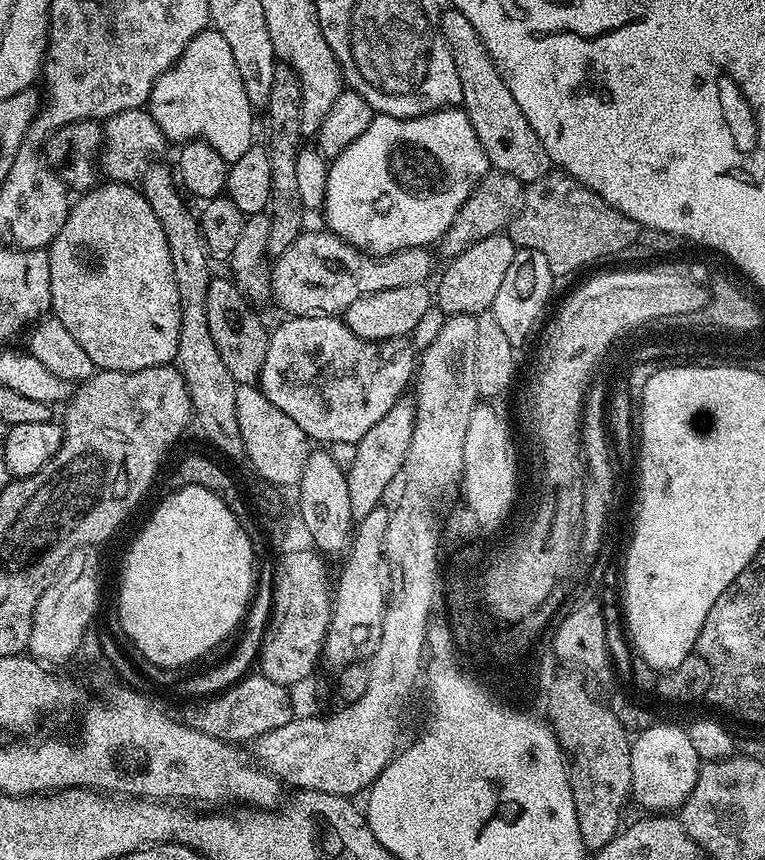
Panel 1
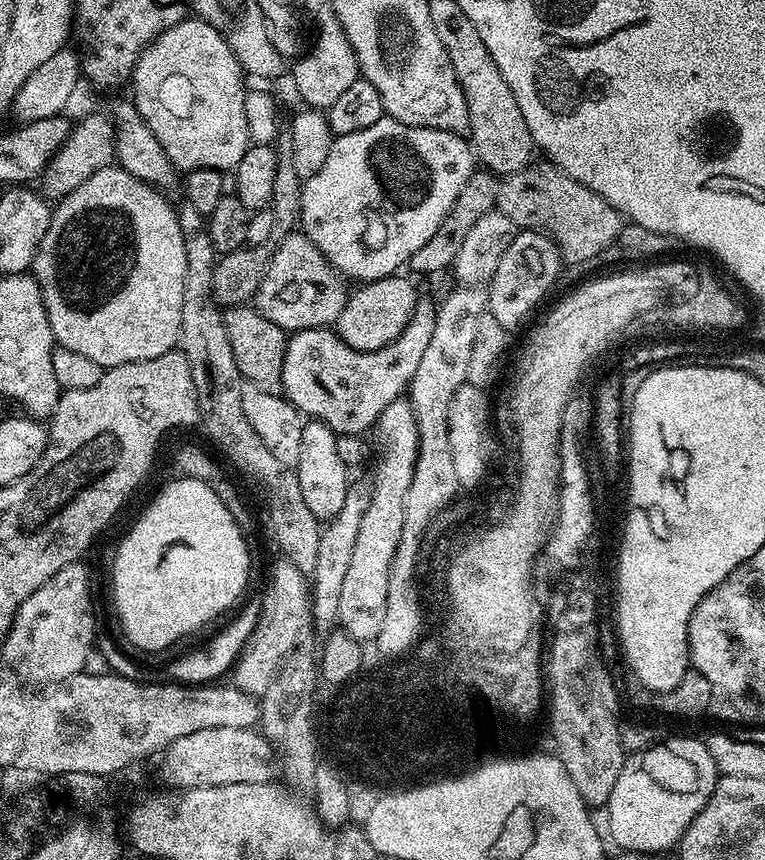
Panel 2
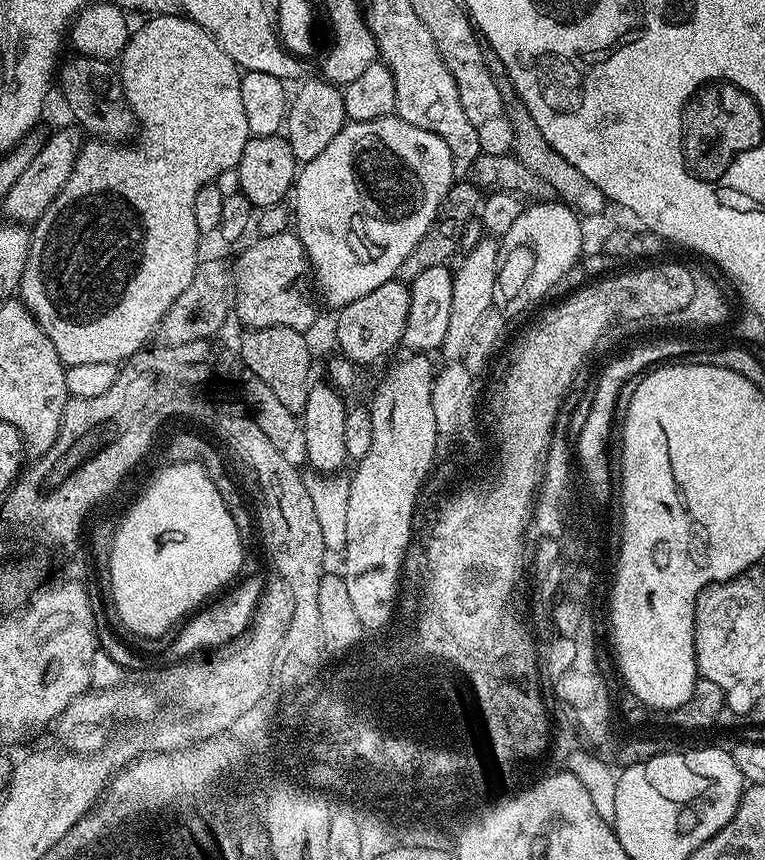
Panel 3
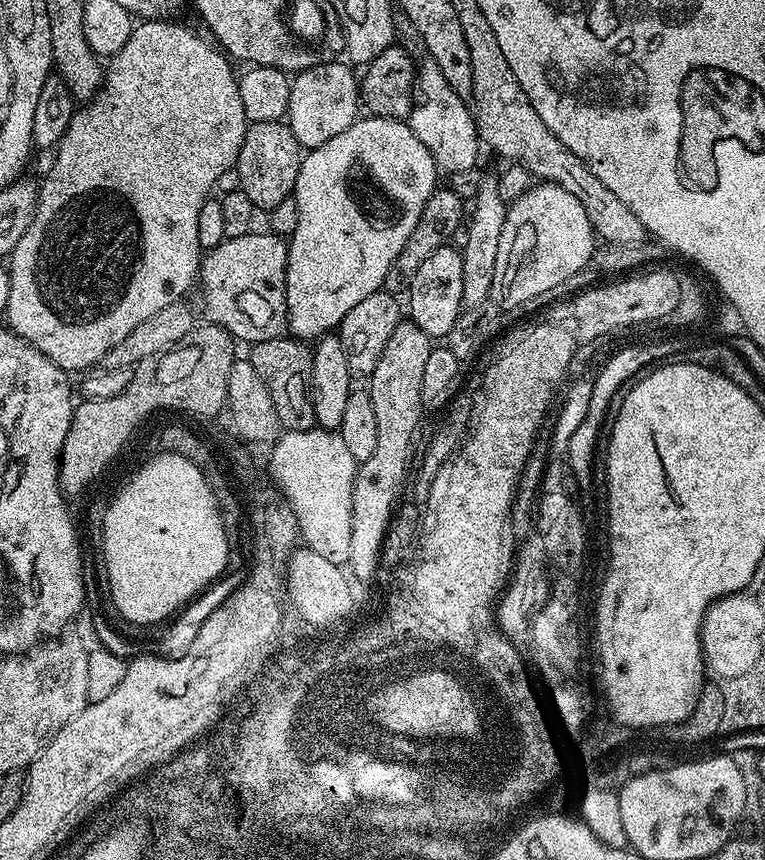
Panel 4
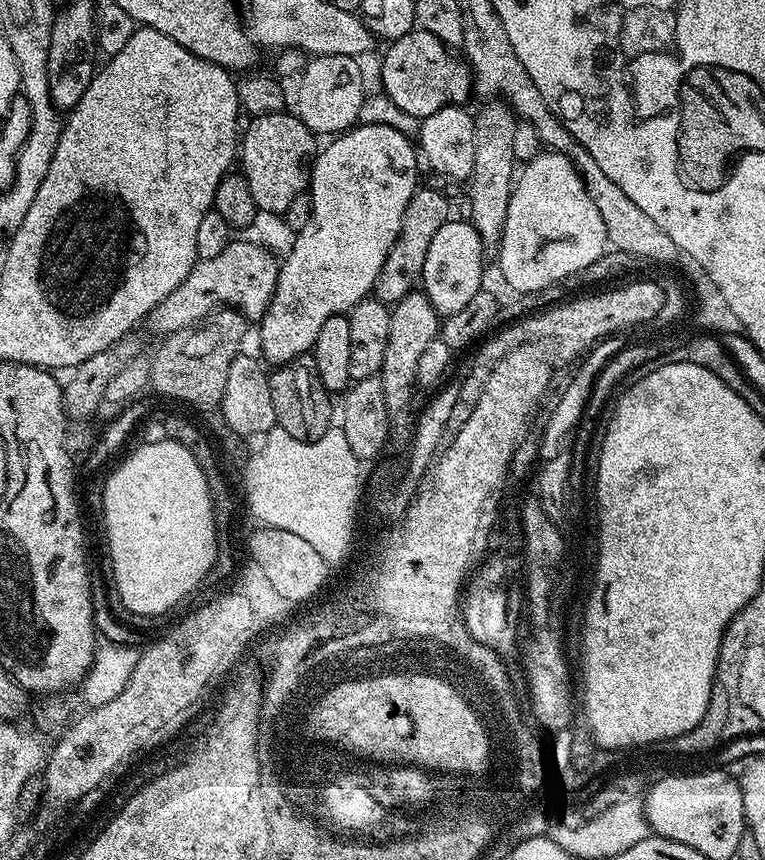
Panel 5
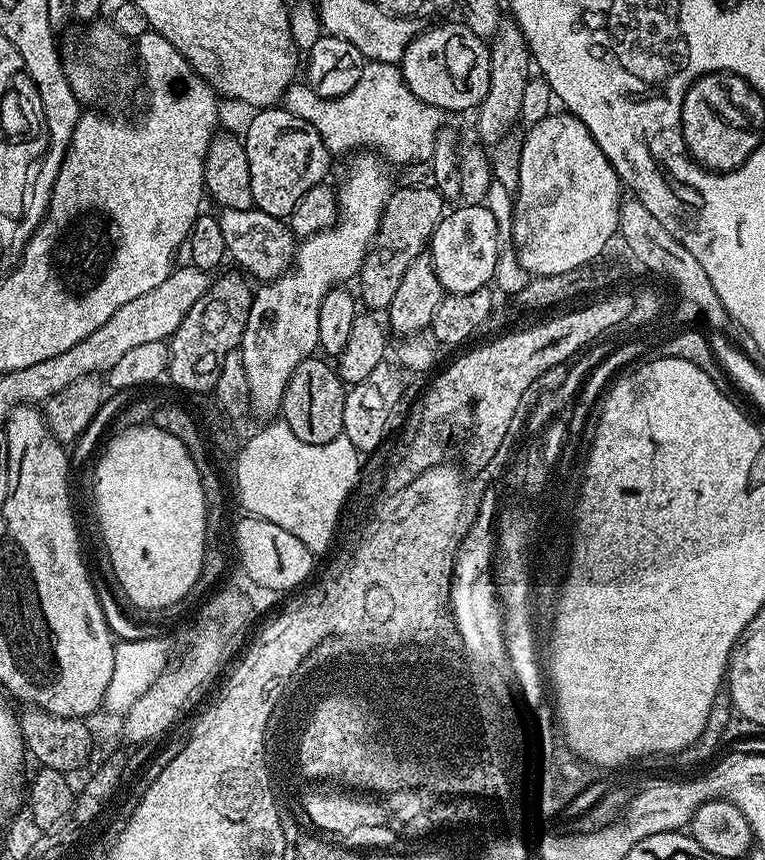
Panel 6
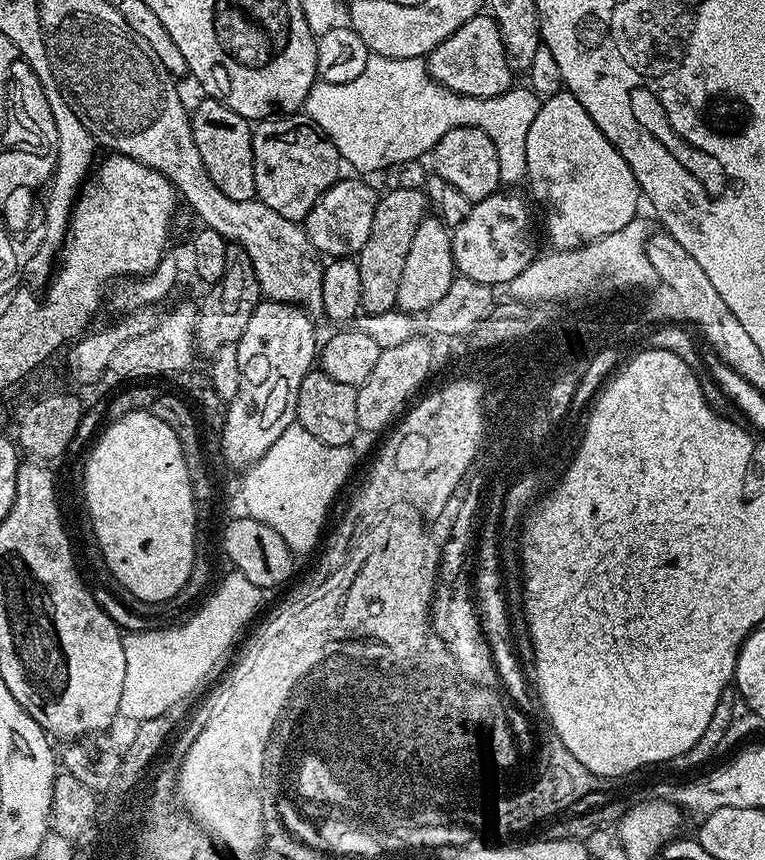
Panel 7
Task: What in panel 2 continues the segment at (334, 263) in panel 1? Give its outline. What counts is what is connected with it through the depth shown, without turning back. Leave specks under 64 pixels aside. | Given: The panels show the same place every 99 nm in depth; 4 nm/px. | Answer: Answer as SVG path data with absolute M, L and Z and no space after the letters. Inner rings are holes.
M293 230L275 245L266 278L254 297L254 307L288 334L304 328L327 328L335 325L342 306L348 301L350 292L344 289L343 283L322 250L303 231Z

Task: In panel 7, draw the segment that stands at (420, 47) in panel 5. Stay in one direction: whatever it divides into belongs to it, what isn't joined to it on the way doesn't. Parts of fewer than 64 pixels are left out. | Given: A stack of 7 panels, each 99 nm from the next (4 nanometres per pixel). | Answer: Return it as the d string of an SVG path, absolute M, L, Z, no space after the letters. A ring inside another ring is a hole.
M491 14L475 16L470 18L470 22L458 26L458 30L450 34L450 38L446 38L433 52L428 53L426 61L433 79L458 95L498 96L514 84L512 62L504 49L496 19Z

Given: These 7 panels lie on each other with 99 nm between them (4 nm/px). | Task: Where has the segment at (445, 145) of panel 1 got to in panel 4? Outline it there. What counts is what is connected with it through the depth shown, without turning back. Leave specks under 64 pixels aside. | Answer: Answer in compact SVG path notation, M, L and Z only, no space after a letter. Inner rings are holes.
M369 115L367 119L357 119L342 134L335 135L317 148L307 149L300 161L298 182L294 193L298 206L298 226L294 226L294 234L287 241L286 306L288 307L287 331L293 337L305 342L315 341L317 338L327 336L333 330L339 329L342 318L346 318L346 314L350 314L353 306L358 306L358 302L362 302L362 298L367 298L370 294L383 289L386 274L390 270L390 266L394 266L394 258L398 258L398 254L402 254L402 246L406 246L410 234L414 234L414 226L418 226L418 222L422 218L422 210L426 210L426 202L436 193L438 187L438 181L436 181L438 169L434 158L430 154L430 150L426 150L426 146L422 146L422 142L418 142L418 134L414 134L414 130L408 123L400 118L386 116Z

